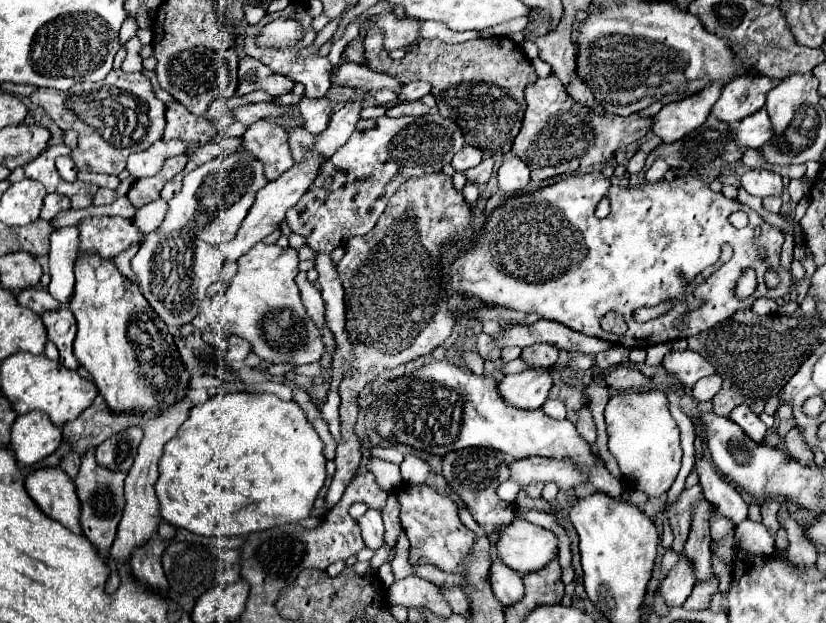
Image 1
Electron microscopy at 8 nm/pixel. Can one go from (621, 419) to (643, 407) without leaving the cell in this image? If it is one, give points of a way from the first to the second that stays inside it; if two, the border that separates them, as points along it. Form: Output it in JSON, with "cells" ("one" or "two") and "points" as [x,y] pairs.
{"cells":"one","points":[[632,416]]}

